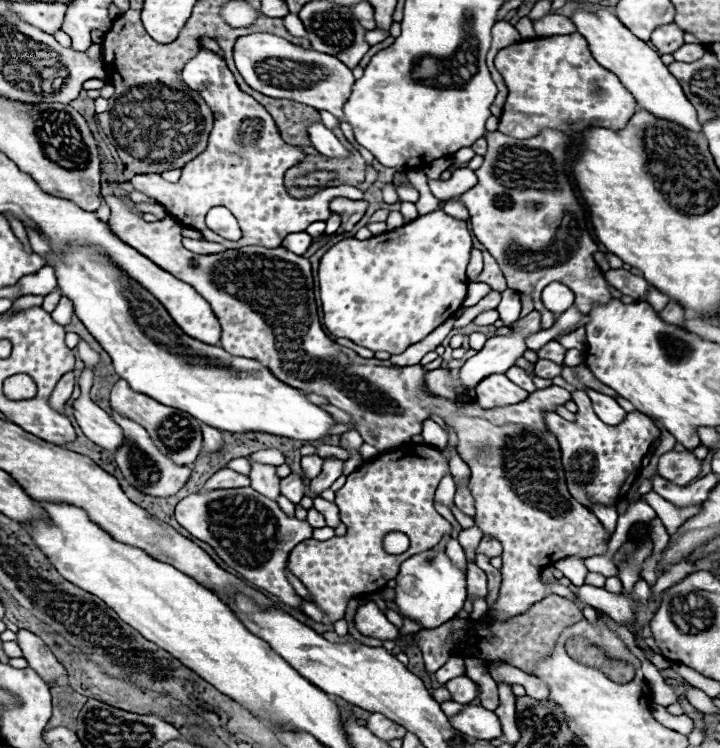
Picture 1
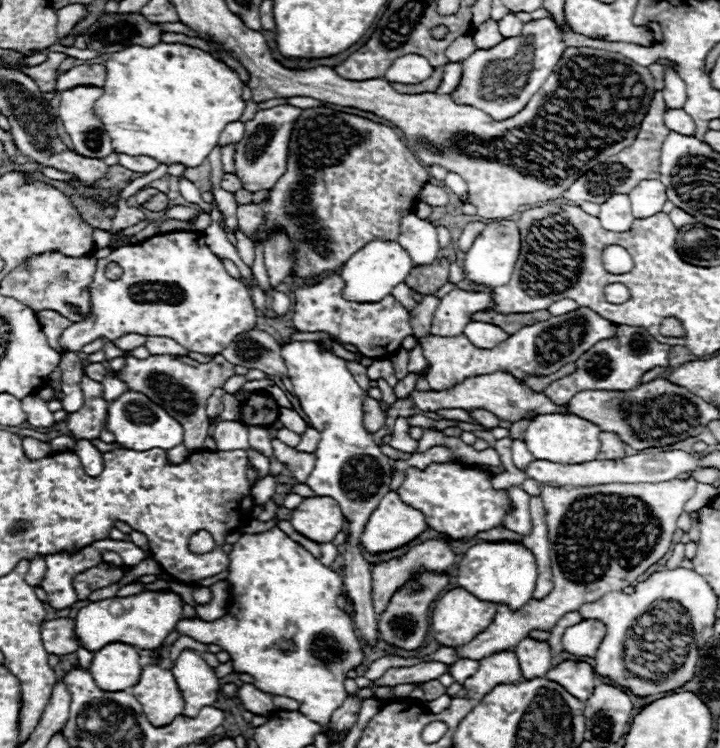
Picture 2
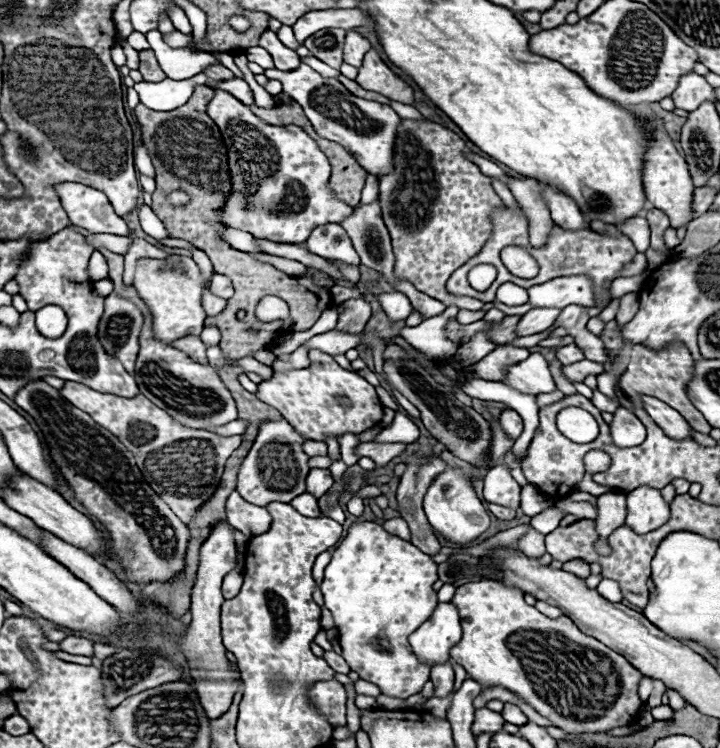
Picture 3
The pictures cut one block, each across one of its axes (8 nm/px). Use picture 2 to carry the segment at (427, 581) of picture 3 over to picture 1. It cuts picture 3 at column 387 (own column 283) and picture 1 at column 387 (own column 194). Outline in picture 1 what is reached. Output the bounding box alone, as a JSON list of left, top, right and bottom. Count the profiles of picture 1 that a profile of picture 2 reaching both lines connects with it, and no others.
[354,602,398,642]

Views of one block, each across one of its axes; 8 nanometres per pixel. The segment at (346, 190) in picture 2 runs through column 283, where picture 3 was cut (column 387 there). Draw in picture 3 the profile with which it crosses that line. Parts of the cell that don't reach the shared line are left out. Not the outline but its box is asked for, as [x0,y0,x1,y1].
[380,120,502,310]

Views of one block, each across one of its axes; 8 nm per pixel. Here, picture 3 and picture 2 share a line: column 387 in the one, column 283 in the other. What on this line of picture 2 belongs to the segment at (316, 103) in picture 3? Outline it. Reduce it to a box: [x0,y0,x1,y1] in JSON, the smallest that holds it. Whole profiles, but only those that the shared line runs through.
[234,104,302,192]

